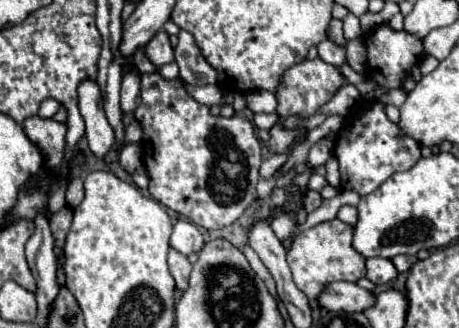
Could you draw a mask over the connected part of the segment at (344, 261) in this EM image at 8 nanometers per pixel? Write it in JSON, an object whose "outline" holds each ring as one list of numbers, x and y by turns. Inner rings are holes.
{"outline":[[339,219,319,223,295,237,293,247,287,253,287,263,291,267,295,285,307,295,309,305,313,309,319,307,317,297,323,293,325,285,333,281,357,283,361,277,365,277,365,257,353,249,351,241,353,241,353,227,345,225]]}

